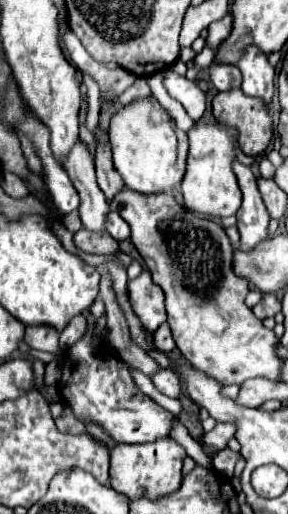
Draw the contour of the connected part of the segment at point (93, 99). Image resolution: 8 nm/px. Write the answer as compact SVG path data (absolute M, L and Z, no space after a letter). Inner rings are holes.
M78 69L78 73L82 75L82 81L88 89L88 117L86 117L86 125L90 131L94 131L94 125L98 125L98 113L100 113L100 89L98 89L98 83L88 75L84 73L82 69Z

